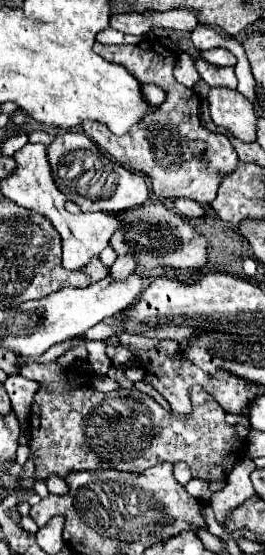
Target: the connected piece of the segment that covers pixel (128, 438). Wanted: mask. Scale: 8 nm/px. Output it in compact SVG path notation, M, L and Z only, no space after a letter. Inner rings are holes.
M55 361L47 365L25 365L21 369L21 375L33 381L41 383L41 389L37 391L33 399L33 411L31 411L31 441L29 449L31 455L17 475L19 487L25 491L33 489L33 483L45 481L49 475L65 477L71 471L97 471L97 469L117 469L117 471L133 471L141 473L149 467L155 467L163 461L167 463L177 463L185 461L191 467L193 477L203 479L203 481L217 481L225 479L227 473L233 469L233 463L243 457L245 441L237 441L237 435L233 435L233 425L227 425L225 413L205 389L193 389L191 401L193 401L193 411L187 415L179 413L167 413L153 397L137 391L137 389L117 389L113 393L99 393L91 387L89 375L83 375L85 383L81 387L71 387L71 379L79 377L77 371L67 371L61 369Z

